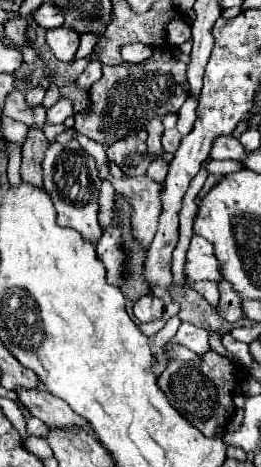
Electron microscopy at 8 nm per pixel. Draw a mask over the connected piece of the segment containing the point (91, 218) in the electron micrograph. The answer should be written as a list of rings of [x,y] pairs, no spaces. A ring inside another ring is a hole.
[[[70,139],[66,145],[58,141],[50,143],[42,159],[42,173],[44,173],[44,189],[50,193],[54,207],[58,211],[58,225],[72,227],[80,231],[86,239],[98,241],[100,225],[98,225],[98,193],[100,193],[100,179],[94,157],[88,155],[76,139]]]

